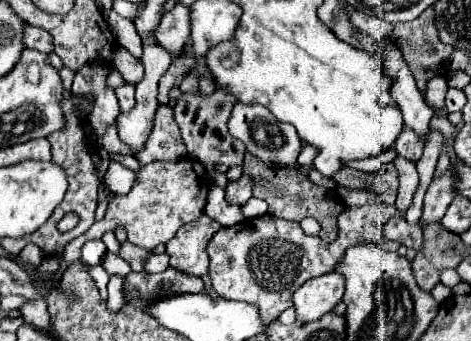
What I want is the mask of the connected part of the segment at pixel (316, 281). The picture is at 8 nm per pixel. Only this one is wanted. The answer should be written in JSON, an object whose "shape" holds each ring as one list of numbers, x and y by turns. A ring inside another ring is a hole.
{"shape":[[338,272,310,278,294,292,296,318,302,322,318,320,326,312,332,312,346,290,346,280]]}

